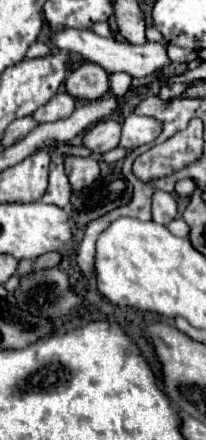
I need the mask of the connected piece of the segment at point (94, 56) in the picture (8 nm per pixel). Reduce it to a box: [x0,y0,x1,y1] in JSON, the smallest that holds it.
[48,27,172,77]

